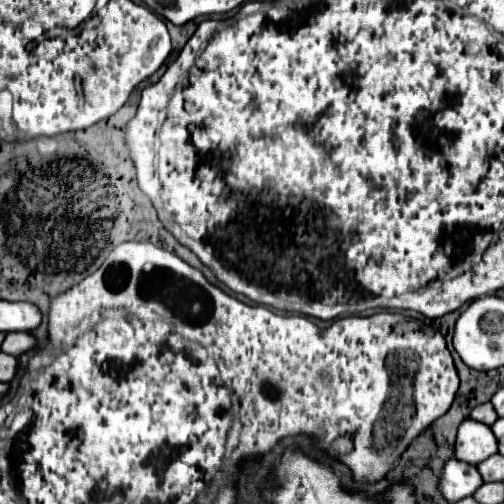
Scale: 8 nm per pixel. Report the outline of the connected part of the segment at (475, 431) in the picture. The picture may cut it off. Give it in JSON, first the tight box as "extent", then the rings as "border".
{"extent":[455,419,497,465],"border":[[[465,419],[459,425],[457,441],[455,441],[457,459],[477,465],[495,453],[497,453],[497,439],[495,439],[491,427],[479,423],[479,421],[473,421],[473,419]]]}

